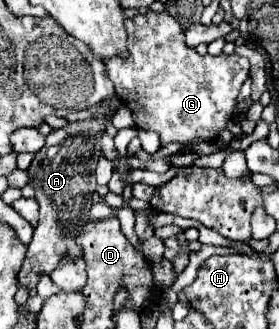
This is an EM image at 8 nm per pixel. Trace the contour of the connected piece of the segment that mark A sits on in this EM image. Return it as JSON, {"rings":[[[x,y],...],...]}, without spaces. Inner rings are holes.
{"rings":[[[110,100],[102,102],[94,114],[96,120],[72,122],[62,130],[54,130],[46,136],[44,148],[34,156],[28,176],[30,186],[36,192],[36,200],[40,204],[40,222],[34,228],[34,236],[28,244],[28,252],[18,274],[18,280],[28,290],[36,288],[40,278],[50,276],[54,268],[62,262],[64,256],[78,258],[82,256],[82,248],[78,248],[78,236],[84,232],[84,226],[90,220],[92,194],[96,192],[96,160],[100,158],[100,132],[104,132],[104,120],[110,114]]]}

